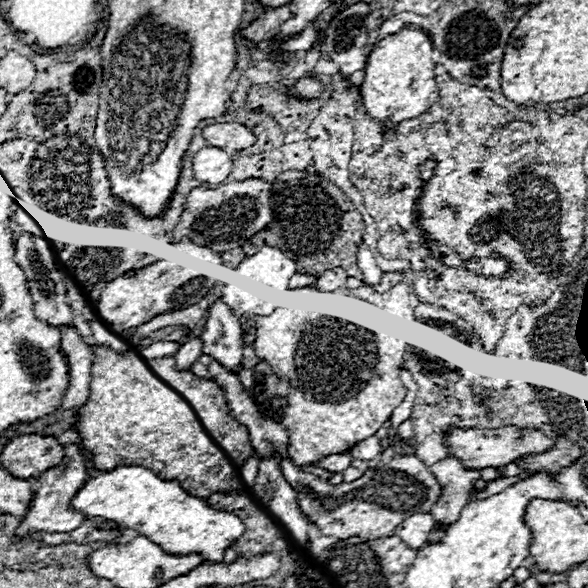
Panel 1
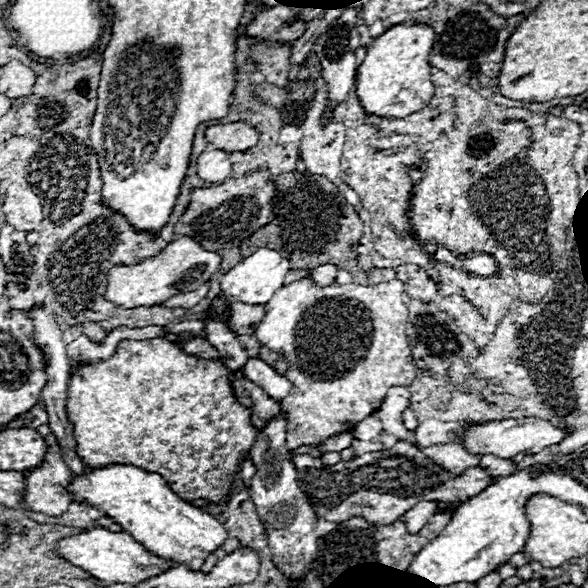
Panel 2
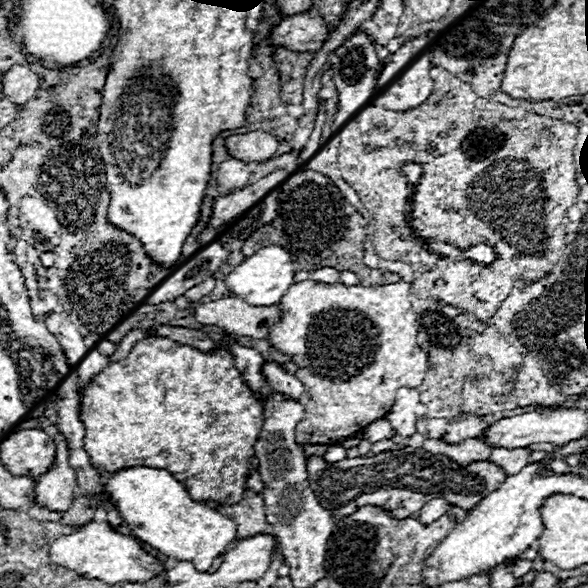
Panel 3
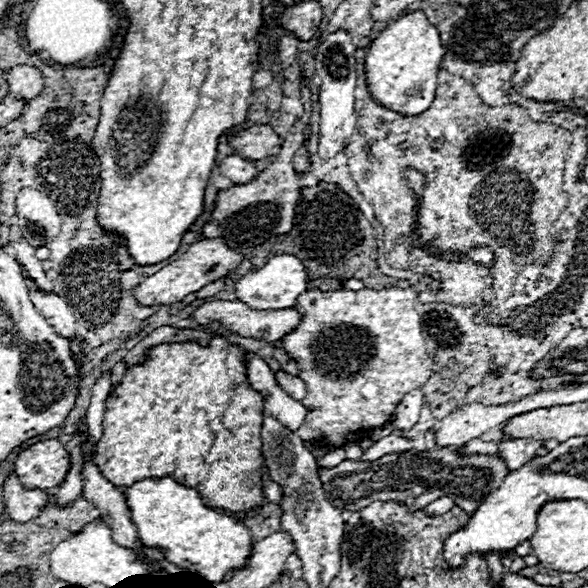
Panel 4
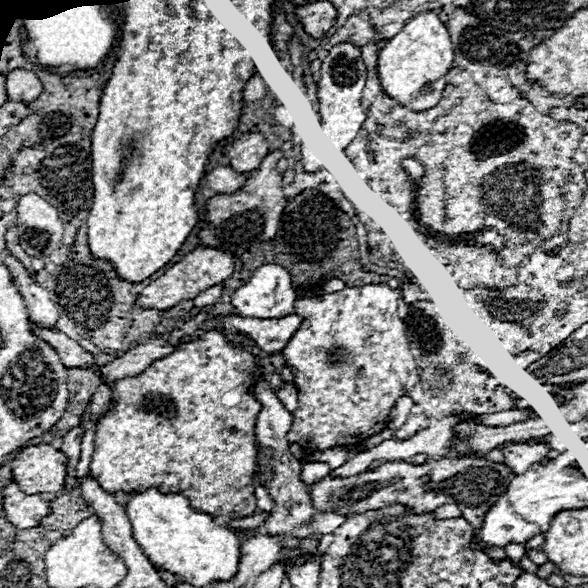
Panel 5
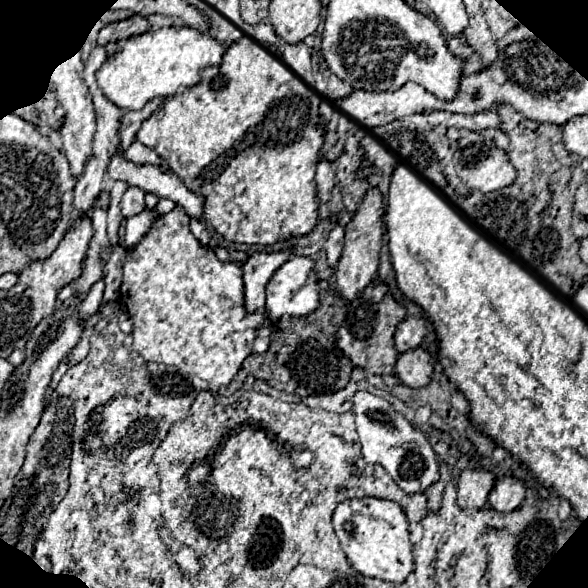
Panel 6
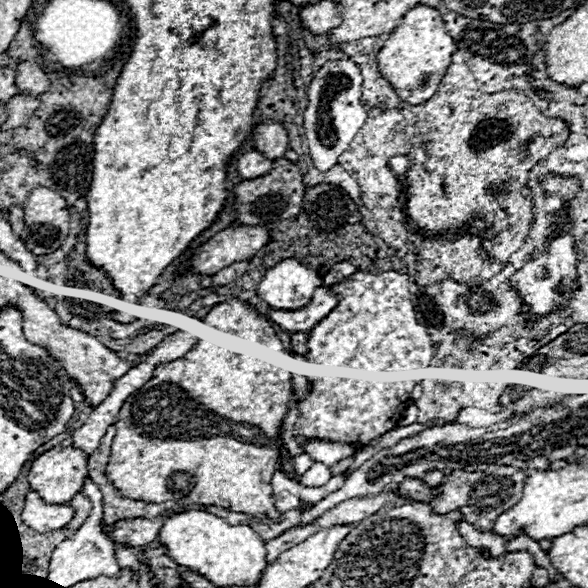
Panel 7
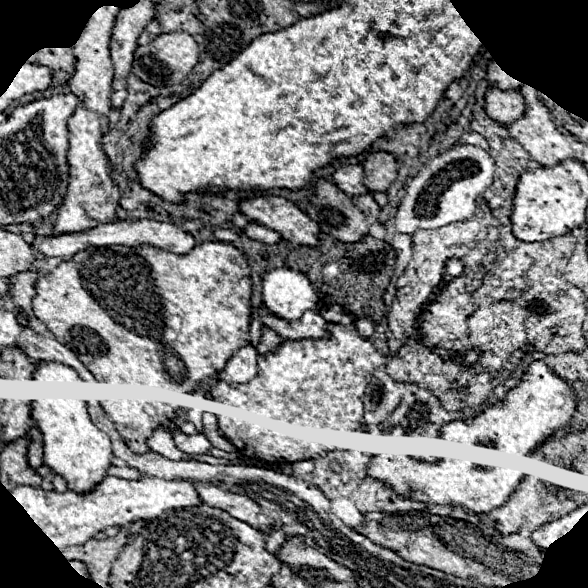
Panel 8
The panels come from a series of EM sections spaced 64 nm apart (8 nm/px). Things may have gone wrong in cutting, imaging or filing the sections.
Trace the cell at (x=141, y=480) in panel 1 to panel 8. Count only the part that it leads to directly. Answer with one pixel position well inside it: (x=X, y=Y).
(x=78, y=452)

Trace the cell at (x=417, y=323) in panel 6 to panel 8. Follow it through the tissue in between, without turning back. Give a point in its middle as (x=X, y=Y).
(x=348, y=179)

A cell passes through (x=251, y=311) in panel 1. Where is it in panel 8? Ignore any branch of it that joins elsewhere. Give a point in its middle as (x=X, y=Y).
(x=286, y=294)

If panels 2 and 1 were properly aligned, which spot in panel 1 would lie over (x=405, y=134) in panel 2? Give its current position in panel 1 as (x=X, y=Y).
(x=411, y=134)

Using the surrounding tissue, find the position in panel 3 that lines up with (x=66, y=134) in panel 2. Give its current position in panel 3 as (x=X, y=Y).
(x=73, y=141)

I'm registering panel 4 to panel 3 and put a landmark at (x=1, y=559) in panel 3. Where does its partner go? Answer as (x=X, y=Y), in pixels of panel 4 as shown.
(x=4, y=569)

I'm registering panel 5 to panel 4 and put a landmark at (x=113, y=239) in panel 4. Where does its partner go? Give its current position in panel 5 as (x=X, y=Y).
(x=108, y=247)

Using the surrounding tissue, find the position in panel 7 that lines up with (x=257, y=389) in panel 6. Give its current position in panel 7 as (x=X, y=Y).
(x=381, y=243)

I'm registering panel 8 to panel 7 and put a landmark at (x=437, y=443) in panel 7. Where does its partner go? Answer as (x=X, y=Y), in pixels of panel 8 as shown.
(x=304, y=502)

